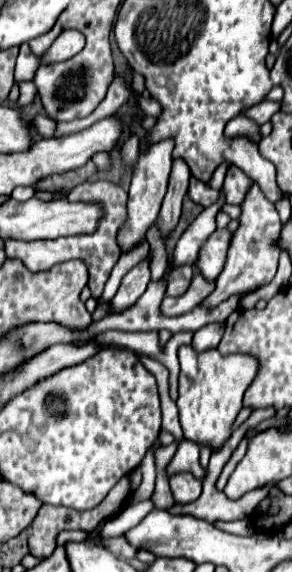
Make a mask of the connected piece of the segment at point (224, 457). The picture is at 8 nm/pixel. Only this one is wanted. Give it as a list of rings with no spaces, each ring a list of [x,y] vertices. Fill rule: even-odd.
[[[272,407],[253,411],[249,418],[239,426],[234,433],[232,433],[232,437],[228,439],[228,443],[224,445],[222,453],[220,453],[220,451],[218,451],[218,453],[212,453],[212,457],[210,457],[210,465],[208,465],[208,471],[206,471],[206,477],[204,477],[204,491],[202,491],[202,495],[198,497],[198,501],[192,501],[192,503],[188,503],[188,505],[176,505],[174,509],[170,509],[170,513],[190,513],[190,515],[202,517],[202,519],[206,519],[206,521],[210,521],[210,523],[214,523],[214,521],[218,521],[218,519],[220,519],[220,521],[236,521],[236,519],[246,519],[246,517],[250,517],[250,513],[252,513],[252,511],[256,509],[256,505],[258,505],[259,502],[268,495],[270,487],[274,484],[268,483],[268,485],[265,485],[264,487],[246,493],[246,495],[242,496],[238,500],[231,501],[226,497],[226,495],[224,495],[224,493],[222,493],[222,491],[216,489],[216,481],[218,481],[218,477],[220,477],[224,465],[228,463],[228,459],[232,457],[232,453],[236,451],[238,443],[243,440],[246,432],[255,428],[260,422],[274,416],[275,414],[276,411]]]

